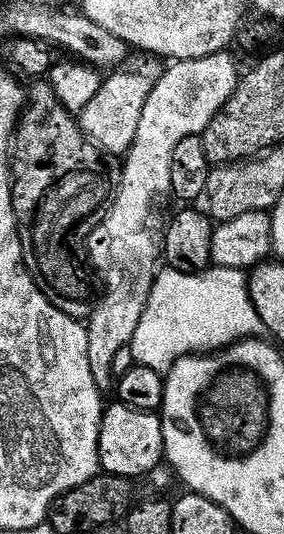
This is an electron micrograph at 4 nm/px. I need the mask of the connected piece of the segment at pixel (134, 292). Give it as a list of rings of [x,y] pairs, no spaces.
[[[230,51],[216,52],[215,54],[205,55],[203,58],[176,60],[168,65],[169,69],[162,71],[157,79],[153,81],[153,89],[147,94],[147,98],[143,102],[143,114],[139,114],[139,130],[135,130],[135,142],[129,147],[128,152],[123,157],[123,163],[119,168],[119,183],[116,185],[113,193],[113,199],[108,208],[105,209],[105,217],[102,218],[97,225],[91,230],[89,239],[87,241],[87,260],[90,265],[101,275],[101,284],[105,289],[100,289],[99,295],[96,297],[95,303],[92,305],[91,311],[87,317],[85,324],[85,333],[87,334],[87,363],[91,366],[91,378],[95,378],[98,388],[108,389],[109,384],[114,383],[115,377],[111,370],[111,362],[115,359],[115,353],[118,350],[123,350],[129,346],[129,339],[131,334],[135,334],[135,326],[139,322],[139,314],[143,314],[143,306],[149,297],[149,291],[153,285],[153,278],[159,268],[159,257],[163,252],[163,216],[157,213],[157,199],[161,195],[166,195],[169,192],[169,183],[171,182],[171,150],[175,150],[175,145],[183,138],[188,136],[196,136],[203,131],[207,126],[207,122],[211,122],[211,118],[221,109],[223,102],[227,102],[227,98],[231,98],[234,93],[235,86],[240,80],[240,70],[237,70],[237,64],[234,58],[230,55]]]

